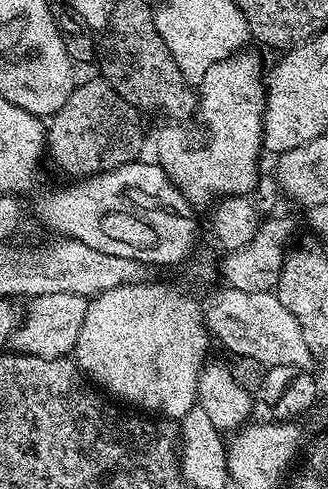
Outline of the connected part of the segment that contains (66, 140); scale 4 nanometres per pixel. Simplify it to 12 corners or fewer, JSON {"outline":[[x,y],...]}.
{"outline":[[103,78],[48,121],[47,156],[69,178],[136,163],[137,108]]}

